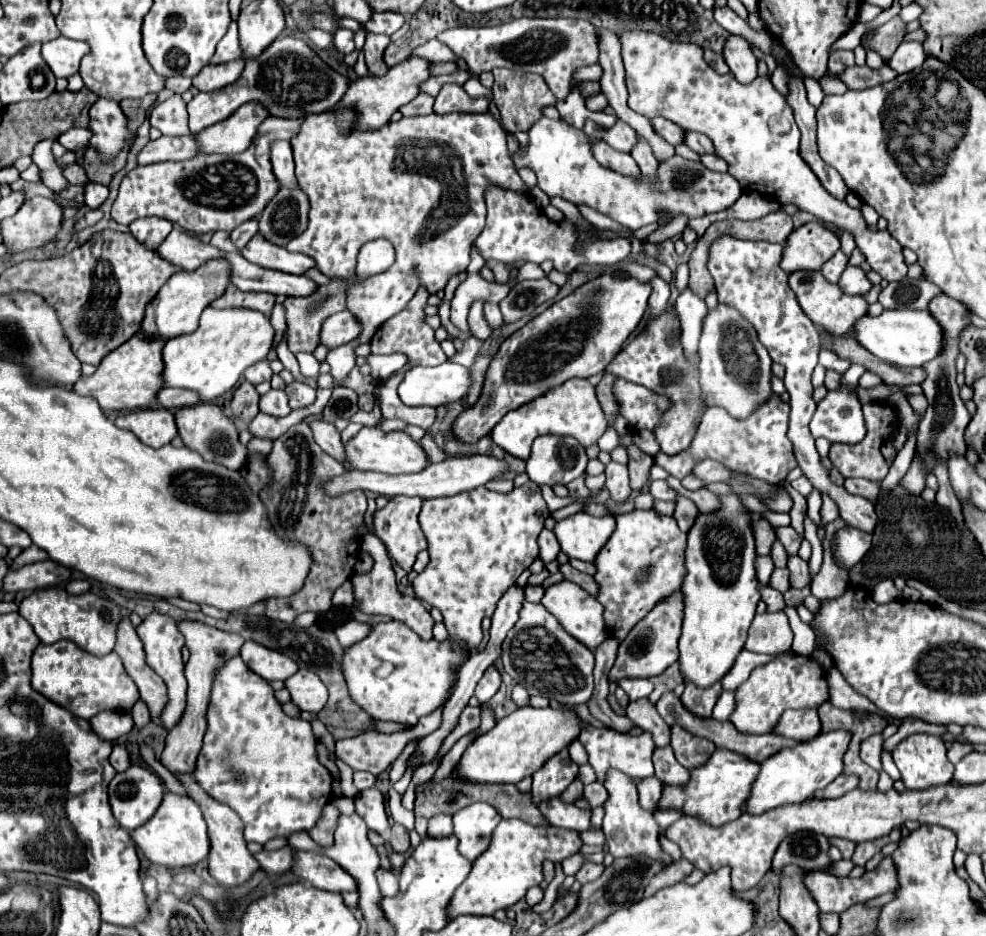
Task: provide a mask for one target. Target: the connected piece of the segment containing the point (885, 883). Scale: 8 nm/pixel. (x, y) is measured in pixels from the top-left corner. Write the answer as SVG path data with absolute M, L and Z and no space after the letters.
M885 857L873 871L865 871L863 877L833 877L833 875L827 875L827 873L809 873L805 877L805 885L807 885L807 891L811 893L811 897L815 899L815 903L819 905L819 911L823 913L843 913L847 911L851 905L855 903L865 903L873 897L879 897L883 893L893 893L895 887L897 887L897 879L895 879L895 869L889 869L889 867L895 867L891 863L891 857Z

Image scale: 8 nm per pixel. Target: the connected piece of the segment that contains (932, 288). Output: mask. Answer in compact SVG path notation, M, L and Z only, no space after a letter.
M911 279L889 283L879 293L879 303L885 309L927 309L929 303L939 297L941 289L927 279Z

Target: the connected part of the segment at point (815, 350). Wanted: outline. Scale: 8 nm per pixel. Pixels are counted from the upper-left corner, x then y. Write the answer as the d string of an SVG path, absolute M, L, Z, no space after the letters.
M731 235L717 237L709 247L709 261L707 269L715 281L717 297L721 305L733 305L739 309L747 321L755 327L759 341L769 351L773 363L781 363L785 367L785 387L791 395L791 421L789 421L789 439L795 445L795 457L803 475L813 483L815 489L827 491L839 507L839 515L843 521L857 529L875 529L875 505L859 495L849 495L843 487L837 487L829 481L829 473L821 467L821 457L815 449L815 439L809 433L811 417L815 415L815 401L813 401L813 385L811 373L817 365L817 357L821 351L819 345L819 331L805 317L801 311L795 293L787 283L787 273L779 267L779 259L783 253L783 245L767 243L767 241L743 241Z

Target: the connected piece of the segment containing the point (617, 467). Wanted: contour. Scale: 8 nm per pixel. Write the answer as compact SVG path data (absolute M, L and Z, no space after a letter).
M611 461L605 469L605 475L607 475L607 489L611 493L611 499L615 501L625 501L631 497L631 487L629 487L629 473L627 473L627 467L621 465L621 463L615 463Z

